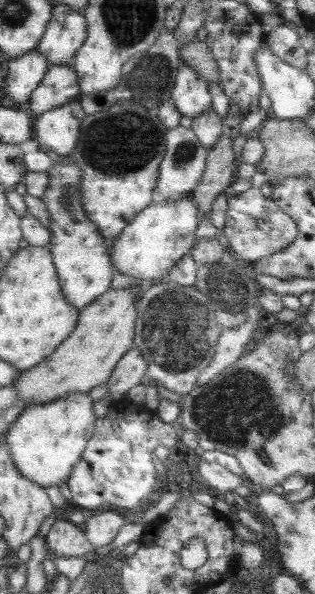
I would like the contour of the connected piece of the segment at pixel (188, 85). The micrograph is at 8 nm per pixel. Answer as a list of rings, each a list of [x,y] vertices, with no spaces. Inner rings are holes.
[[[182,62],[170,96],[171,100],[181,114],[195,119],[212,108],[209,85],[205,78]]]

